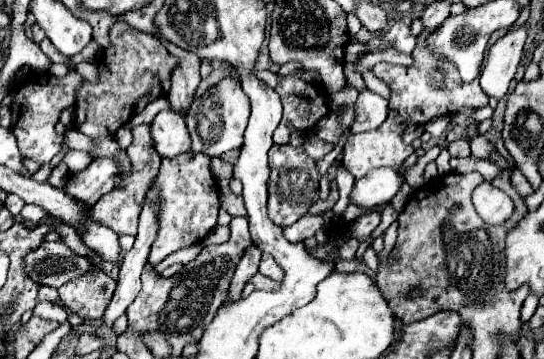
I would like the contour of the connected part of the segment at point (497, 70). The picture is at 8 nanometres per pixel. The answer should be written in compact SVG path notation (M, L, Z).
M519 25L491 45L485 67L481 71L481 87L489 97L501 99L507 93L509 83L521 61L525 39L527 25Z

